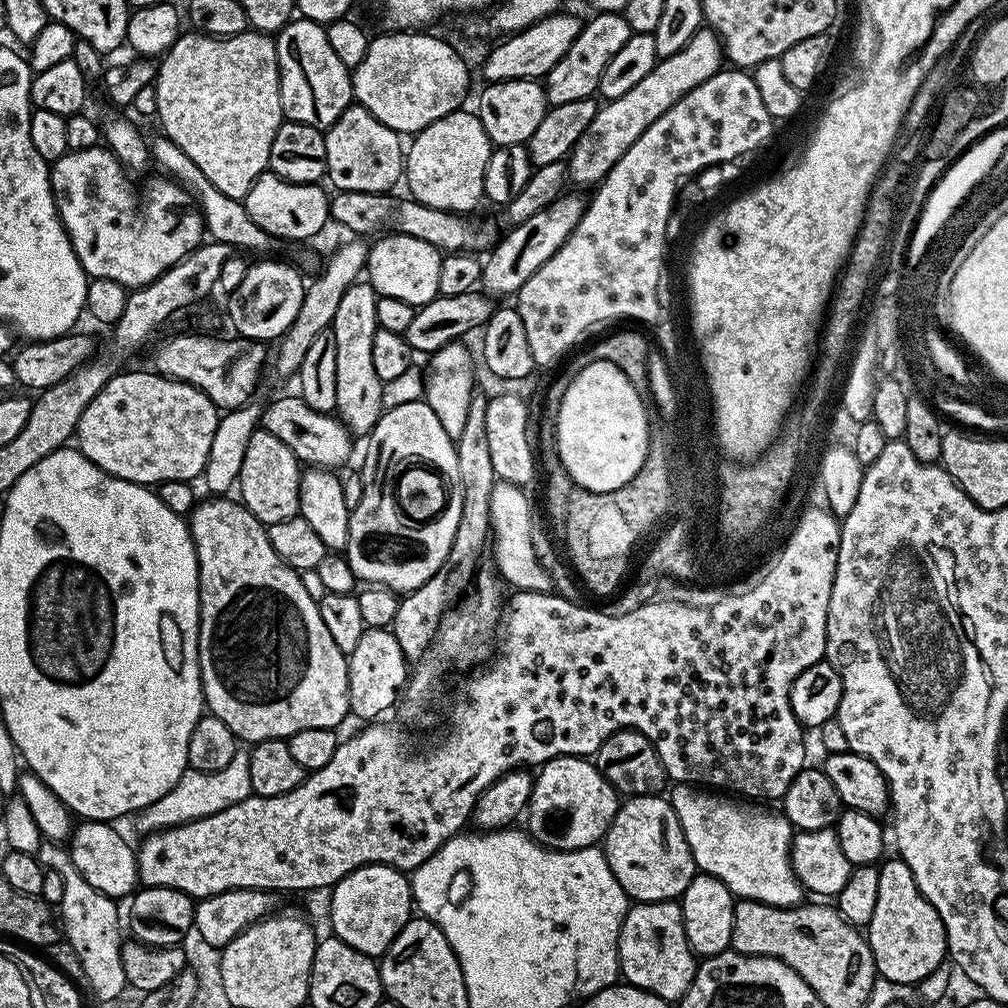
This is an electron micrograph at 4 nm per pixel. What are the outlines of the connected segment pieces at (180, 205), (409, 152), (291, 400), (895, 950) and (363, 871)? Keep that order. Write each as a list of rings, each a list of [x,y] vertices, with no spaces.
[[[97,146],[77,152],[69,150],[51,161],[50,171],[52,195],[56,198],[60,220],[68,232],[78,262],[91,279],[110,278],[110,282],[118,282],[129,290],[141,288],[186,258],[186,254],[193,252],[205,239],[204,215],[200,213],[192,193],[183,184],[171,178],[152,180],[145,186],[144,197],[139,204],[128,181],[129,173],[107,147]]]
[[[461,110],[452,112],[446,118],[438,118],[430,126],[411,137],[412,145],[406,148],[406,184],[411,199],[438,210],[457,214],[475,213],[475,208],[484,200],[484,179],[486,178],[486,162],[490,162],[490,154],[494,147],[492,139],[486,134],[479,115],[475,111]]]
[[[299,394],[280,396],[269,404],[265,403],[260,424],[263,431],[274,434],[274,438],[282,438],[282,442],[290,446],[290,450],[301,465],[340,470],[340,467],[352,456],[354,437],[345,428],[344,423],[335,415],[306,406],[306,402]]]
[[[899,858],[887,860],[879,865],[878,903],[874,905],[874,918],[870,918],[866,926],[866,939],[879,975],[890,982],[916,986],[926,974],[945,963],[948,956],[946,930],[938,910],[934,910],[922,890],[918,890],[910,866]]]
[[[367,864],[346,874],[332,885],[330,895],[332,905],[328,908],[328,916],[332,919],[331,931],[342,942],[354,946],[354,950],[373,958],[383,956],[390,942],[398,938],[402,926],[414,916],[409,877],[401,869],[385,864]]]

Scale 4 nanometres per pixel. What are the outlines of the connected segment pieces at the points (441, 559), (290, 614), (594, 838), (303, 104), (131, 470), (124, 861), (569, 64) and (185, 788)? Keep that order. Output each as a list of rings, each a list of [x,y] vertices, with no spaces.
[[[423,399],[381,412],[380,420],[366,437],[366,443],[362,502],[351,509],[348,518],[350,534],[346,559],[357,581],[364,583],[365,580],[365,585],[379,586],[395,594],[407,594],[434,578],[450,554],[454,534],[458,534],[458,522],[462,518],[462,482],[458,478],[456,446],[450,434],[442,430],[438,414],[434,414]]]
[[[207,498],[201,499],[190,513],[192,541],[196,547],[198,558],[198,574],[200,575],[200,687],[204,689],[204,702],[207,711],[213,716],[222,718],[226,726],[235,734],[237,741],[255,742],[257,740],[282,740],[298,734],[298,730],[307,728],[339,729],[344,715],[349,715],[348,706],[348,658],[345,652],[338,650],[334,638],[330,638],[330,630],[326,630],[326,622],[322,622],[320,605],[317,600],[306,594],[306,586],[302,586],[300,573],[291,568],[270,546],[268,529],[260,519],[239,499]]]
[[[556,756],[535,773],[526,809],[526,831],[536,843],[560,852],[591,848],[603,841],[621,803],[616,788],[606,782],[591,759]]]
[[[293,18],[275,33],[276,57],[280,67],[280,97],[285,120],[306,122],[327,130],[353,103],[352,74],[342,66],[326,38],[326,27],[305,18]]]
[[[151,370],[145,372],[121,371],[86,406],[76,427],[74,437],[80,453],[110,476],[117,476],[135,484],[158,486],[167,480],[195,481],[203,473],[207,454],[219,426],[221,413],[214,402],[189,384],[157,376]]]
[[[84,820],[77,823],[66,849],[82,878],[102,894],[111,898],[128,898],[137,891],[140,866],[136,862],[136,852],[133,845],[131,848],[124,841],[123,834],[111,823],[103,820]]]
[[[596,12],[589,20],[583,21],[578,38],[574,38],[574,44],[562,58],[558,58],[558,64],[550,70],[550,74],[544,77],[544,93],[549,105],[562,102],[578,102],[578,98],[597,95],[602,70],[606,70],[606,62],[626,46],[626,42],[633,36],[626,18],[619,12]]]
[[[237,750],[228,765],[222,766],[222,770],[185,770],[182,778],[178,778],[178,782],[169,792],[162,794],[158,802],[150,802],[150,806],[143,808],[135,817],[136,828],[140,834],[160,832],[164,828],[173,828],[191,820],[206,818],[210,814],[218,814],[218,810],[226,810],[226,806],[234,806],[251,795],[253,790],[250,786],[250,758],[247,751]]]

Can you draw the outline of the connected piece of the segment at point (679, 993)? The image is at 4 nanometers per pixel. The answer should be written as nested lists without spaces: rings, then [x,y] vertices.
[[[676,900],[636,902],[622,922],[618,938],[620,976],[636,988],[669,1002],[679,1002],[696,977],[698,957],[686,938],[682,910]]]

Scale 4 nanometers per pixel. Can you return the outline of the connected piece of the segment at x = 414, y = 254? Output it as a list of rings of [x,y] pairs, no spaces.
[[[391,234],[373,243],[368,250],[366,267],[367,283],[372,285],[377,297],[398,298],[398,302],[406,302],[419,306],[430,302],[440,295],[438,290],[438,266],[441,251],[430,242],[422,242],[422,238]]]

